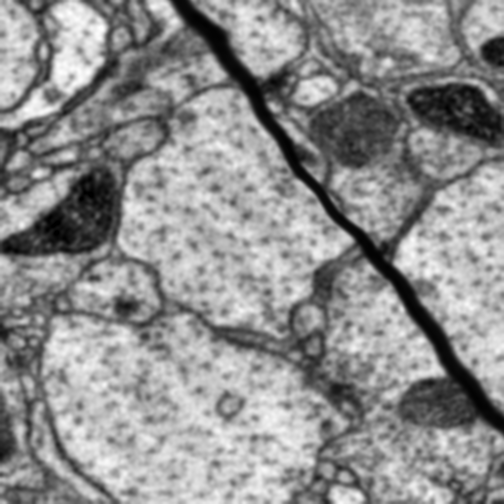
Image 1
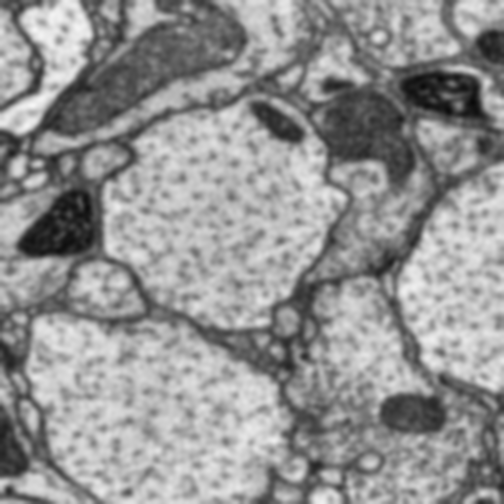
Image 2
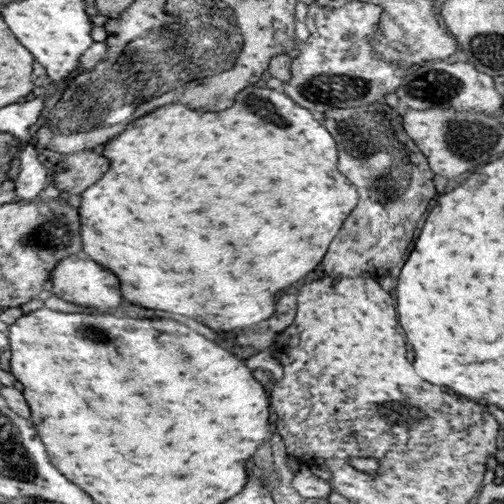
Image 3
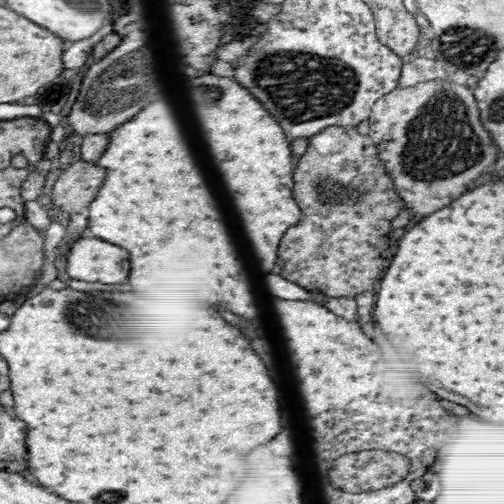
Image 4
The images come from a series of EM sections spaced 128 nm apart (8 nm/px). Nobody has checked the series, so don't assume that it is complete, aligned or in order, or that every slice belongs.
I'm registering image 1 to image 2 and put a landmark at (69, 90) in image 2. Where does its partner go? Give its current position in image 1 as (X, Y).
(77, 83)

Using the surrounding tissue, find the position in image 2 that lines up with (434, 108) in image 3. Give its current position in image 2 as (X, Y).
(434, 108)

